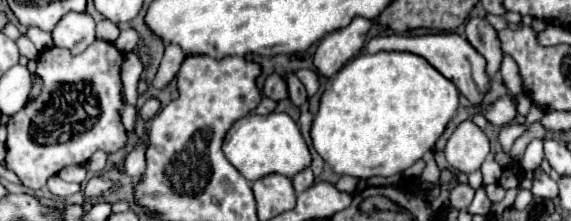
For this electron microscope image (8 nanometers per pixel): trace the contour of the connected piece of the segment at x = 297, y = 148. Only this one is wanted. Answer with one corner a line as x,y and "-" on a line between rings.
272,112
268,116
248,114
236,120
224,140
222,150
228,162
250,182
272,172
292,178
296,176
296,172
300,172
300,168
308,168
312,164
310,150
304,142
298,124
288,114
278,114
278,112

